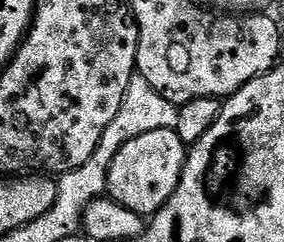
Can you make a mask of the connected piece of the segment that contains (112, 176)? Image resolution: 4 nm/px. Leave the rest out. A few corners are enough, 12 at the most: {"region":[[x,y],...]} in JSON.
{"region":[[175,129],[142,132],[110,164],[107,197],[158,213],[180,183]]}

